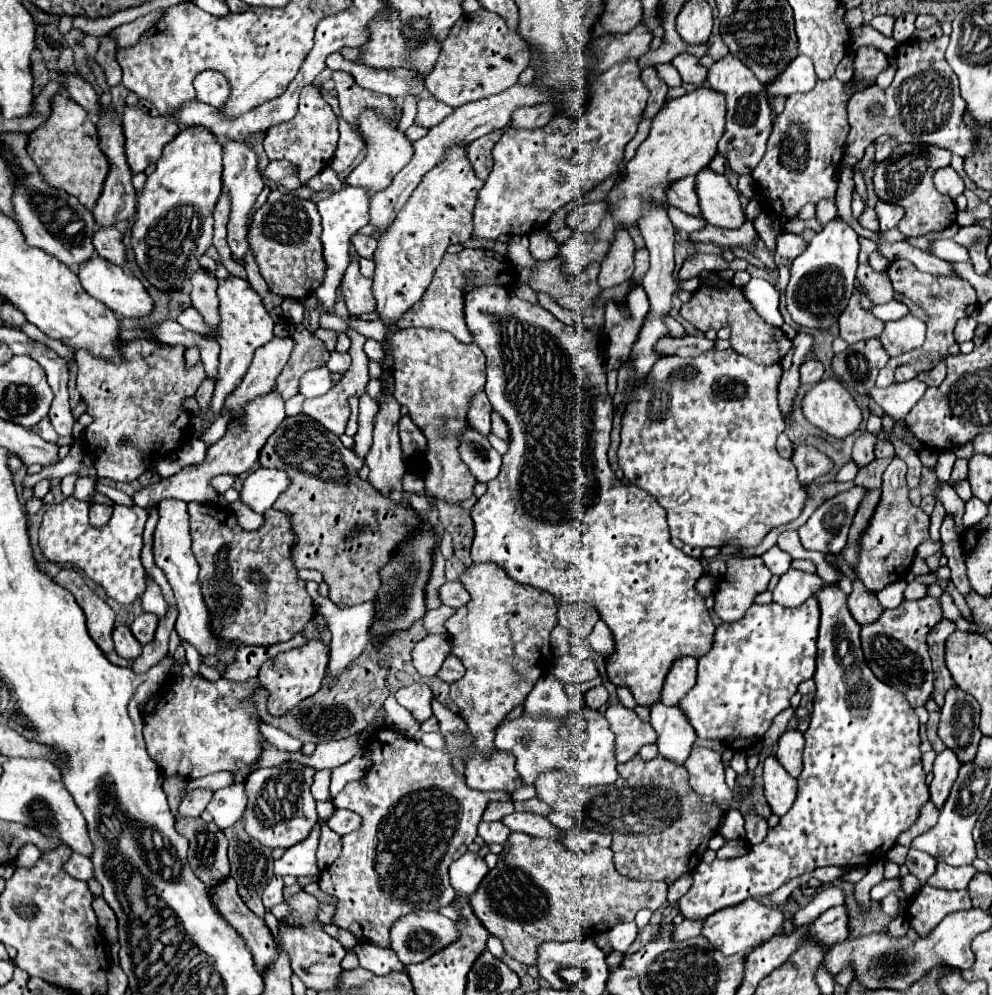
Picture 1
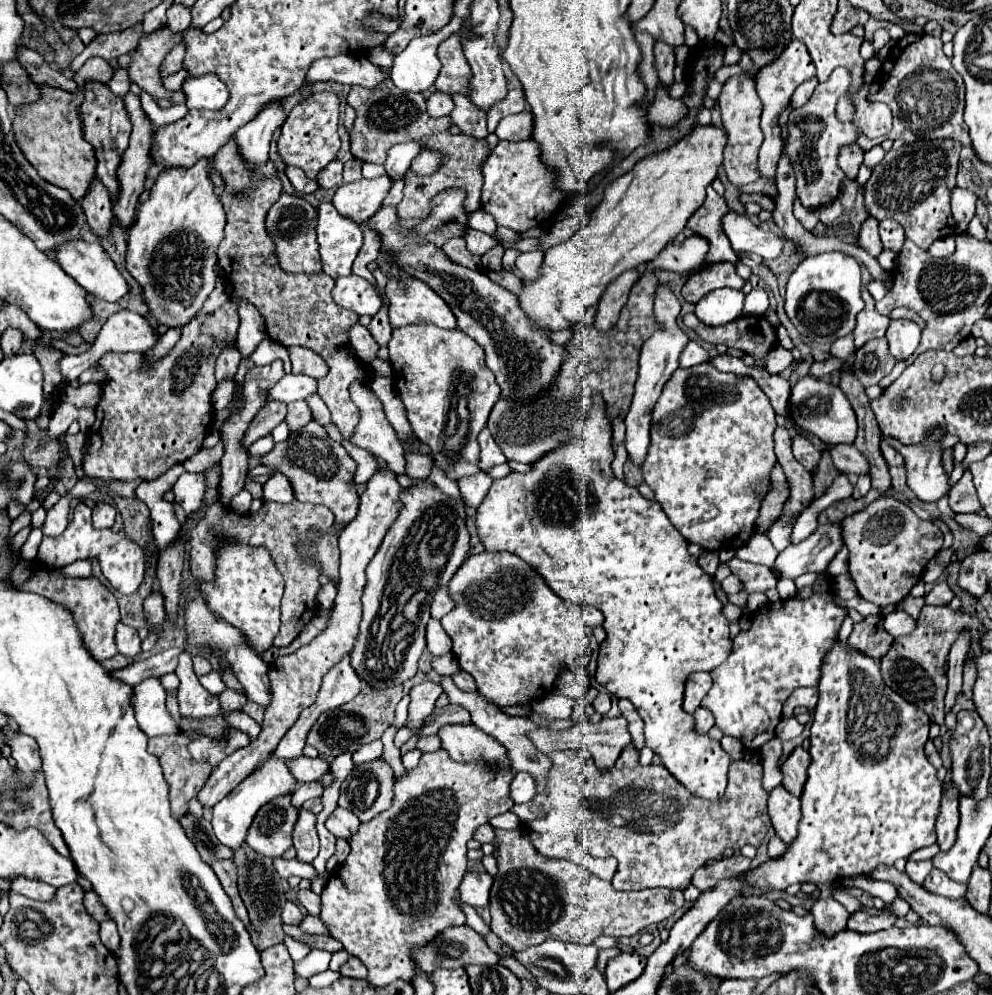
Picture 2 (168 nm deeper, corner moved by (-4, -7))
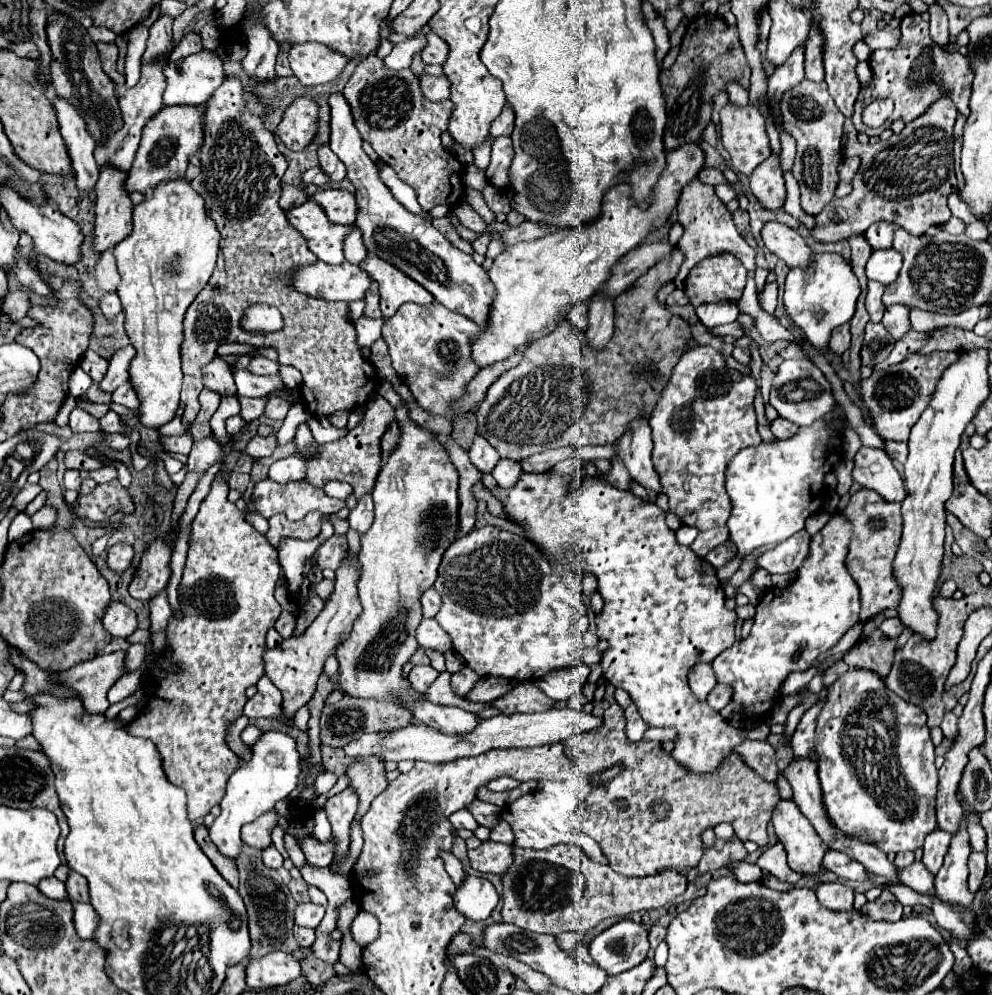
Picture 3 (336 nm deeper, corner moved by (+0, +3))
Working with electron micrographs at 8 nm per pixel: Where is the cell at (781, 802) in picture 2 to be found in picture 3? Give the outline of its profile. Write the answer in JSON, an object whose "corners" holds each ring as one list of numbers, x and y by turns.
{"corners":[[780,800,772,824,778,840,782,842,788,854,788,866,798,874,822,874,822,856,826,846,820,836,814,832,810,820,802,816,800,808,792,800]]}

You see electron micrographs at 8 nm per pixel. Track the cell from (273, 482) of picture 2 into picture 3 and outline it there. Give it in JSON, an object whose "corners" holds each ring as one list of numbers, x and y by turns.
{"corners":[[296,452,270,466,270,480,282,482,282,484,302,480,306,476,306,468,308,468,308,460,300,452]]}

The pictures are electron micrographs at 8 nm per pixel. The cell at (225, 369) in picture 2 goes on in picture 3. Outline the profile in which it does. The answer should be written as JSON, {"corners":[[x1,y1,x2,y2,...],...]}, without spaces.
{"corners":[[216,356,202,372,204,372,204,388,218,392,220,396,236,396,234,378,230,376,228,364,220,356]]}

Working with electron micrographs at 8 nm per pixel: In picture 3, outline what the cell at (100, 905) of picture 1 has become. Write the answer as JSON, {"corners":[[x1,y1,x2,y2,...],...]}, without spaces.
{"corners":[[70,872,66,878,66,890,70,894,70,900,86,900,88,902,88,882,78,872]]}

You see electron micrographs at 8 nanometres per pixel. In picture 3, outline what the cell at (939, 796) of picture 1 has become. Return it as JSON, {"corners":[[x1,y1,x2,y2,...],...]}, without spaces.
{"corners":[[934,830,928,838,926,838,926,844,924,844,924,856,922,856,922,862,926,866,926,870,930,874,938,874,942,862,944,862,944,856,948,852,948,846,950,846,950,836,946,836,948,832,942,832,942,830]]}

